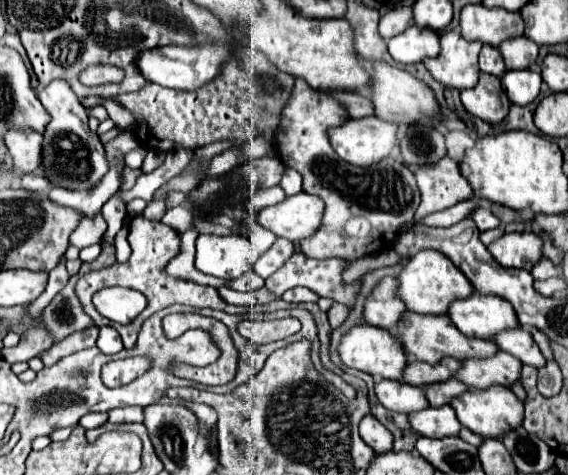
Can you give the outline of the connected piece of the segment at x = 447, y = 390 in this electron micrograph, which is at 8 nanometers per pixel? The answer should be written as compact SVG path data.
M456 379L426 387L426 395L428 395L430 407L442 407L444 403L448 405L454 397L458 397L460 393L466 393L466 391L468 391L468 387L462 385L462 381L456 381Z

